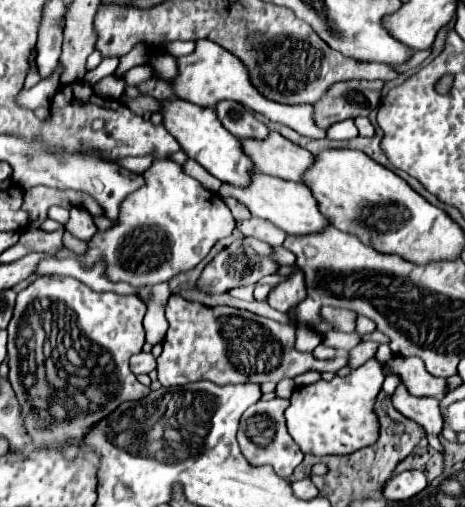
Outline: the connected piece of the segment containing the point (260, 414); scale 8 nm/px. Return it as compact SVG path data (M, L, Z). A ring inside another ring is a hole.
M283 398L259 400L257 404L253 404L251 408L247 408L243 412L239 432L237 432L241 452L249 460L249 464L253 464L253 466L269 464L281 478L289 478L303 460L303 452L297 448L297 444L293 442L293 438L289 436L289 432L285 428L283 412L287 406L289 406L289 400L283 400Z

